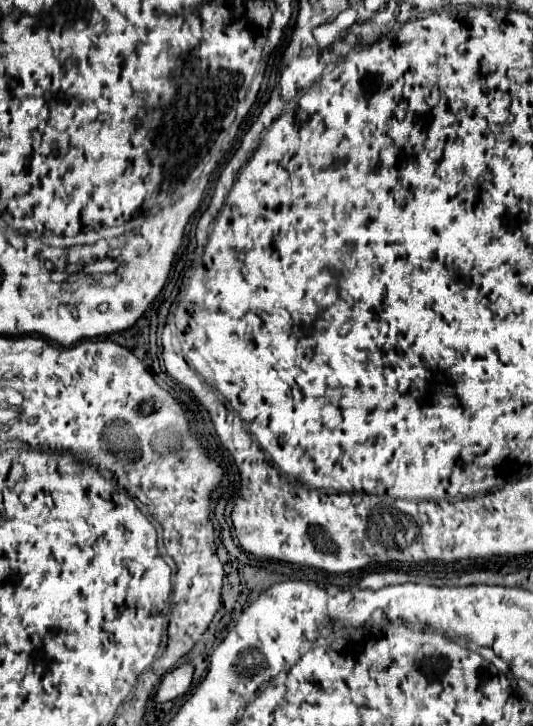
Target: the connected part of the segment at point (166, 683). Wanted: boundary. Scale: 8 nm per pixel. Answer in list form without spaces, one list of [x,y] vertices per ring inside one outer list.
[[[182,664],[182,666],[170,670],[162,678],[162,682],[156,690],[154,702],[168,702],[168,700],[174,700],[174,698],[182,696],[188,690],[190,682],[192,682],[192,672],[194,672],[192,664]]]

